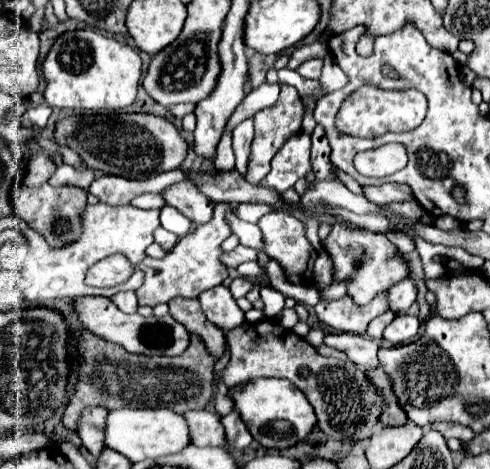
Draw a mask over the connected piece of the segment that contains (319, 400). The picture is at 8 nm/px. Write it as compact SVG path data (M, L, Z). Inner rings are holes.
M264 320L246 328L234 328L226 334L226 340L232 352L224 370L224 382L228 388L254 378L286 378L304 392L316 410L318 428L324 434L342 442L356 442L374 434L384 400L376 394L376 388L356 364L348 360L342 362L334 358L322 358L306 340L298 338L290 330L284 330L274 320Z

